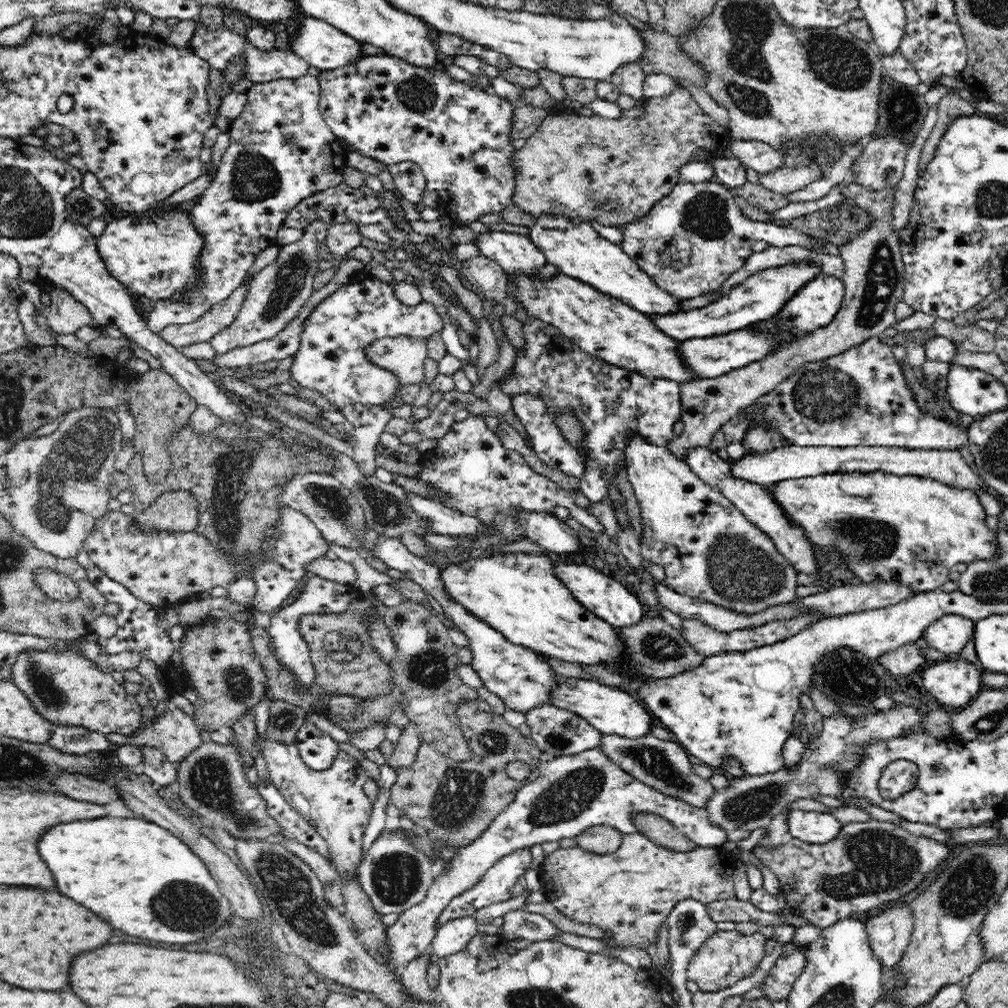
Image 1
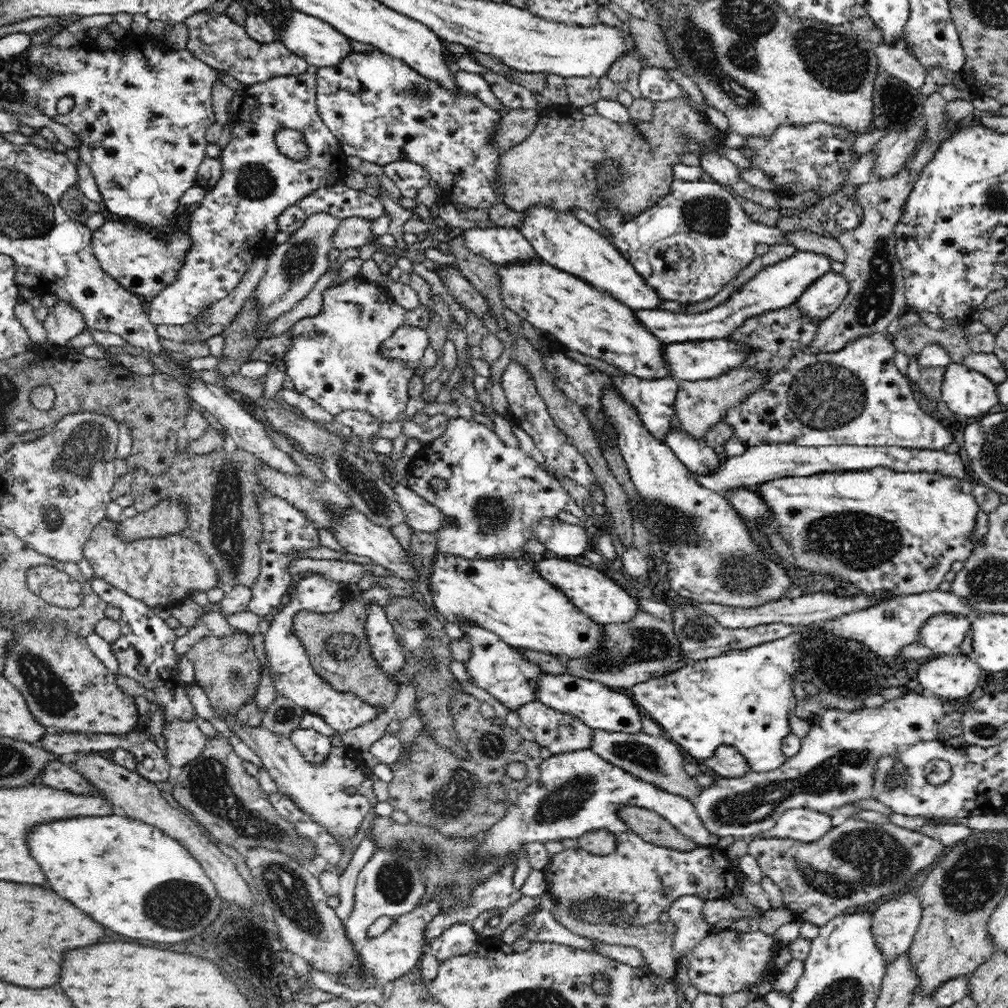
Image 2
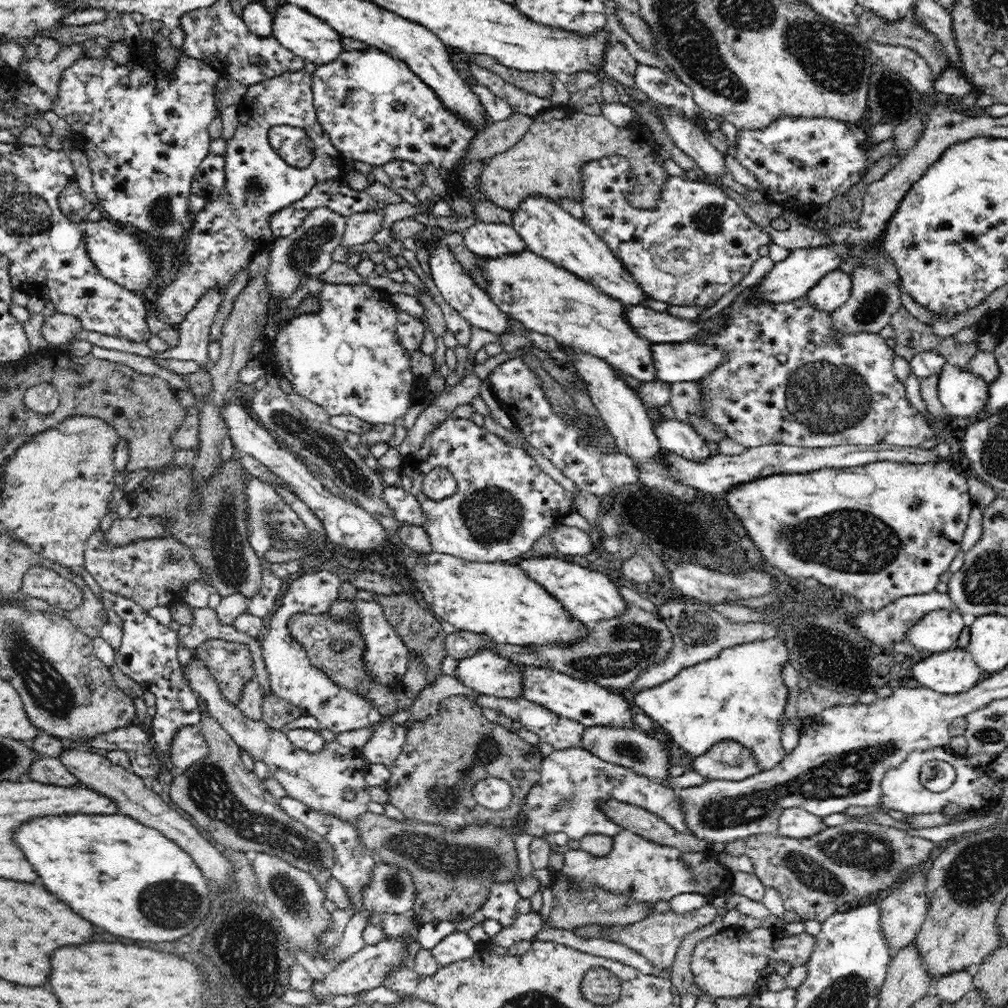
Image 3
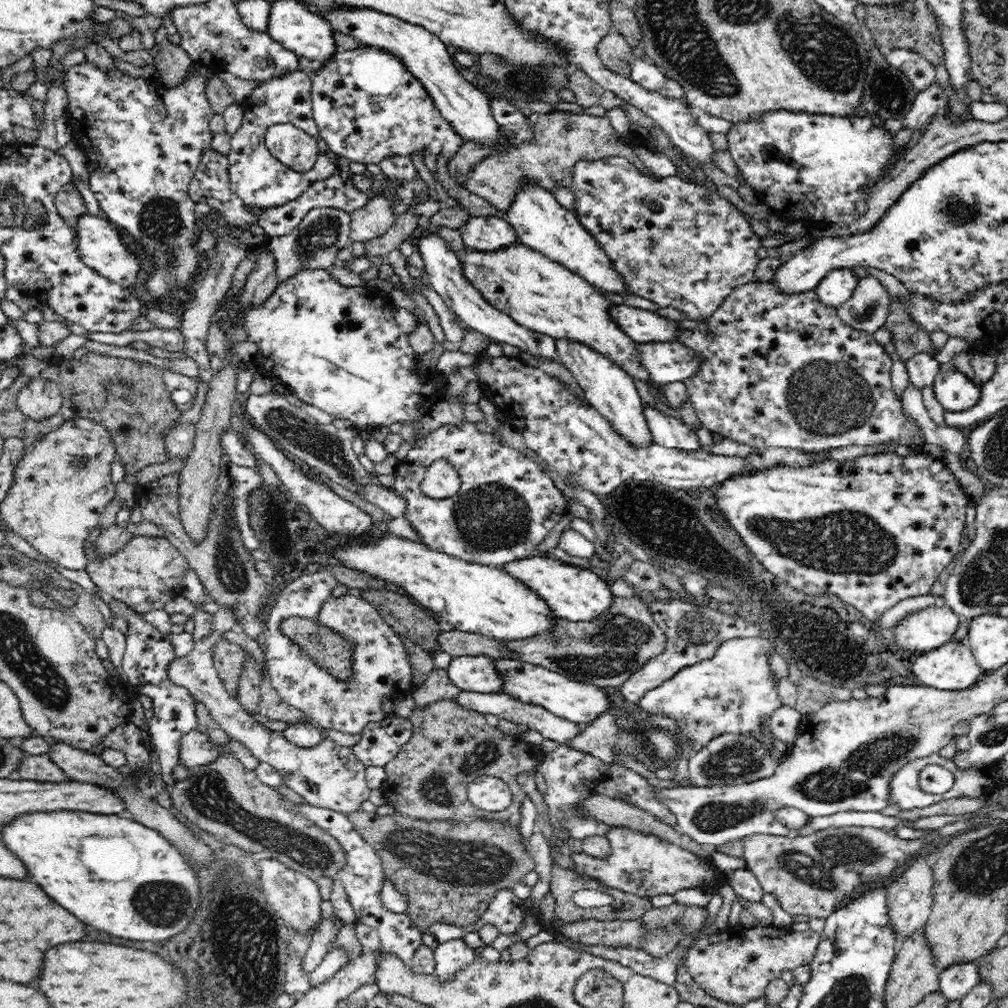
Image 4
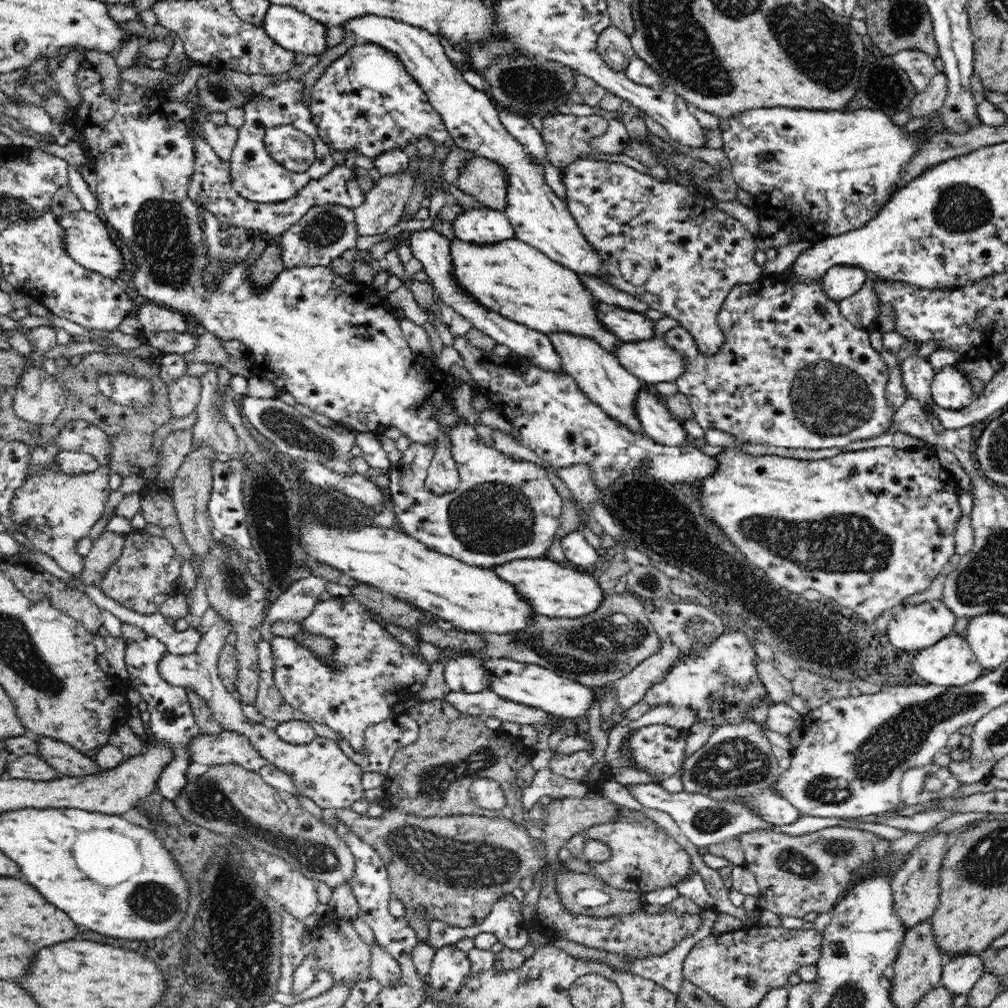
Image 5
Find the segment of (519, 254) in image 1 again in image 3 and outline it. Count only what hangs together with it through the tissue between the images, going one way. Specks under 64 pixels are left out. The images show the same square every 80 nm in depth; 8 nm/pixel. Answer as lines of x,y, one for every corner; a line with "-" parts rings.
476,221
461,232
466,246
480,258
500,259
504,255
518,254
525,251
526,243
516,232
512,224
485,223

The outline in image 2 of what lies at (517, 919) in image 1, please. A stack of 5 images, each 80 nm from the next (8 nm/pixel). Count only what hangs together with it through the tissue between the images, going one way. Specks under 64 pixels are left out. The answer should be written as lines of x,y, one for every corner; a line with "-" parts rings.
549,894
540,896
539,910
535,912
533,923
527,928
524,937
532,942
553,942
585,950
594,951
594,939
586,938
566,929
554,919
551,910
555,901

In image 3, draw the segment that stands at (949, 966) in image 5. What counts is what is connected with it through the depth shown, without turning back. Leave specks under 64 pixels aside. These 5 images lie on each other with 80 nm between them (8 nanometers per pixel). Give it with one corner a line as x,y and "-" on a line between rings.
964,969
941,976
936,979
933,989
933,993
940,998
941,1002
954,1004
964,998
966,993
975,989
973,969

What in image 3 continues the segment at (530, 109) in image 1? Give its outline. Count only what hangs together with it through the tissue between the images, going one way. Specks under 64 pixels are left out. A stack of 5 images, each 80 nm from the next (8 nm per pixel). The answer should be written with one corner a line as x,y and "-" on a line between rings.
514,113
506,120
491,122
469,142
468,156
473,160
489,159
512,148
528,132
534,117

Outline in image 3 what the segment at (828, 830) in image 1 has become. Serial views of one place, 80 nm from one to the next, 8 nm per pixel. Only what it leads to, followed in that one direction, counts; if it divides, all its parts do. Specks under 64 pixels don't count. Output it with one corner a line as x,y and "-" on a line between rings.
787,808
781,812
777,834
801,839
810,838
825,829
820,816
813,816
803,808

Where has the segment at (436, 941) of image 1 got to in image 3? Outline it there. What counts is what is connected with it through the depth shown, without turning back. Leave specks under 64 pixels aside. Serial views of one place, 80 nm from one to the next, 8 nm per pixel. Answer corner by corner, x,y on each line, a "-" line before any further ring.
460,931
444,936
434,948
431,948
431,951
439,966
444,967
454,961
468,960
474,956
476,946
467,932

